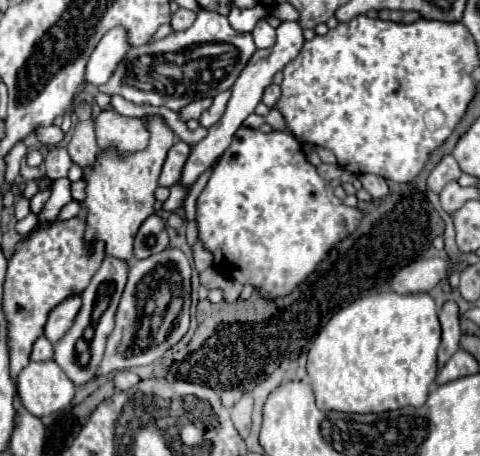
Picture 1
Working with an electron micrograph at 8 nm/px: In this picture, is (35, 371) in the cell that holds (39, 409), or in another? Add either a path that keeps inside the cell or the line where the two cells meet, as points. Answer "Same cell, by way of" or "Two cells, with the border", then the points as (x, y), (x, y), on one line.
Same cell, by way of (37, 407)

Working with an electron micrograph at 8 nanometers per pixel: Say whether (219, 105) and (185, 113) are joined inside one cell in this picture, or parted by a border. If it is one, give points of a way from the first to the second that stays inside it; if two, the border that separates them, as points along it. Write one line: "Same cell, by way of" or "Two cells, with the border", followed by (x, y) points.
Two cells, with the border (199, 121), (199, 119), (202, 117), (202, 114), (212, 105), (213, 99)

